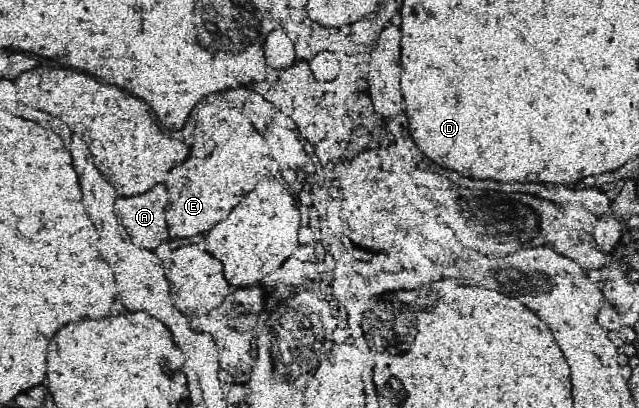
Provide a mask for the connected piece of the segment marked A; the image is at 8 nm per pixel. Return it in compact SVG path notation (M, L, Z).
M159 183L143 195L117 197L115 201L123 229L133 237L133 241L139 241L149 251L169 239L165 223L167 199L167 187Z

